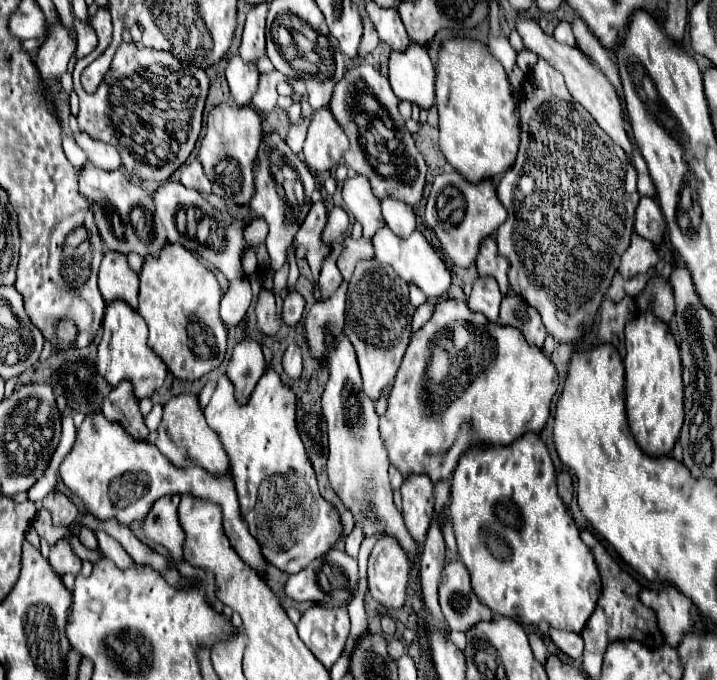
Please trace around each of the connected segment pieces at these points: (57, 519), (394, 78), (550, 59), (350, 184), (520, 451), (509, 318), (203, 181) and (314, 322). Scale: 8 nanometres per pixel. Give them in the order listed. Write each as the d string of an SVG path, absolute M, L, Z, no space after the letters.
M63 493L47 495L43 499L43 507L51 513L53 525L57 525L57 527L71 527L79 515L79 507L75 505L75 501Z
M411 43L403 53L391 53L389 57L389 83L393 93L401 101L417 103L420 109L429 110L435 101L435 67L427 55L427 47Z
M519 17L517 19L517 27L515 27L525 43L525 47L533 53L537 53L539 57L543 57L547 63L551 63L557 71L561 71L565 75L565 83L573 95L573 99L577 103L581 103L597 121L597 125L601 129L605 129L605 133L629 155L633 157L633 143L625 131L625 117L623 117L623 101L617 93L617 89L611 85L611 81L601 73L601 69L591 63L577 47L567 47L557 43L551 35L545 35L543 29L539 27L539 23L531 17Z
M365 175L349 177L343 183L343 201L347 211L363 225L365 239L371 241L371 237L385 225L385 221L381 215L381 201L373 195L369 179L365 179Z
M525 433L511 445L469 447L453 473L449 517L455 529L459 557L471 575L471 585L481 603L491 611L515 619L519 625L547 621L561 631L577 631L595 611L601 579L595 559L579 537L579 529L565 509L555 481L555 467L545 443L535 433Z
M509 293L503 303L501 303L501 325L511 325L517 327L529 345L535 347L543 347L543 341L547 337L547 329L539 317L539 313L525 303L525 299L521 299L515 293Z
M199 161L189 163L189 165L181 171L181 183L183 183L185 187L195 189L195 191L201 191L201 193L205 193L205 195L213 193L213 191L211 191L211 183L209 183L209 179L205 177L203 167L201 167Z
M343 283L331 299L319 301L305 315L305 329L307 329L305 335L307 335L307 341L309 341L309 349L319 359L325 357L323 329L331 327L335 335L339 335L343 331L343 323L345 323L345 291L347 291L347 283Z

